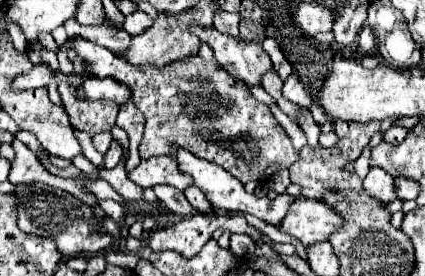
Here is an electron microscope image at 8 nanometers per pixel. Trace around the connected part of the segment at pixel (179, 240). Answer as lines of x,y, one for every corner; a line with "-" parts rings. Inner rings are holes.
195,215
191,219
179,221
171,227
163,227
151,233
147,239
147,247
151,251
177,251
183,257
197,255
203,245
211,239
215,229
223,229
231,233
246,233
255,242
262,240
258,229
250,226
244,217
207,217

